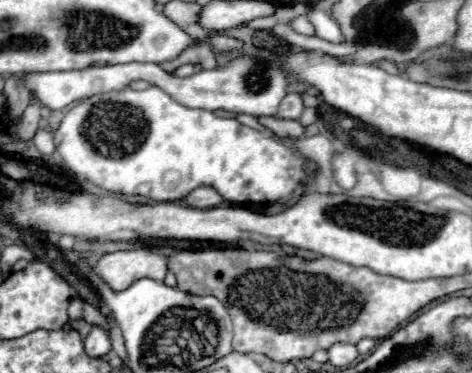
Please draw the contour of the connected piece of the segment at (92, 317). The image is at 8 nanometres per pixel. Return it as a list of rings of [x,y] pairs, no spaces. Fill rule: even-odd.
[[[84,302],[84,314],[82,314],[82,318],[84,318],[84,320],[86,320],[88,324],[100,326],[100,328],[104,328],[104,330],[110,330],[110,326],[108,326],[108,320],[106,320],[106,316],[102,316],[98,308],[94,308],[94,306],[86,304],[86,302]]]

